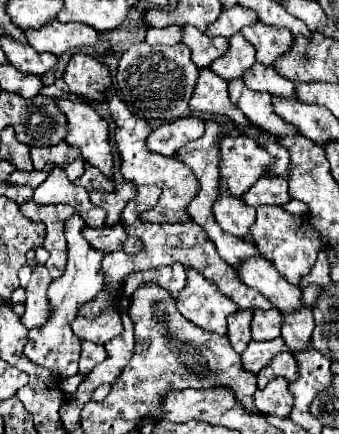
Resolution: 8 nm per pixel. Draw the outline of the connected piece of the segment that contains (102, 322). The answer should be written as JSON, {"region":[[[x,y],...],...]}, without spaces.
{"region":[[[109,306],[97,318],[85,318],[77,314],[77,318],[71,322],[71,328],[79,340],[105,344],[117,334],[121,334],[123,324],[121,324],[121,314],[117,312],[117,308]]]}

